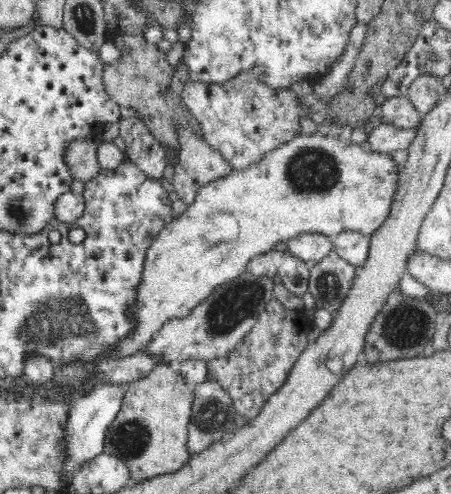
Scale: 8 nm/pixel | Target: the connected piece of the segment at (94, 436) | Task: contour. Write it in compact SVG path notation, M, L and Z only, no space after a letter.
M97 385L86 396L76 398L67 410L66 420L62 425L62 459L63 472L73 473L86 461L93 459L96 455L104 453L105 435L111 422L120 410L124 385Z

